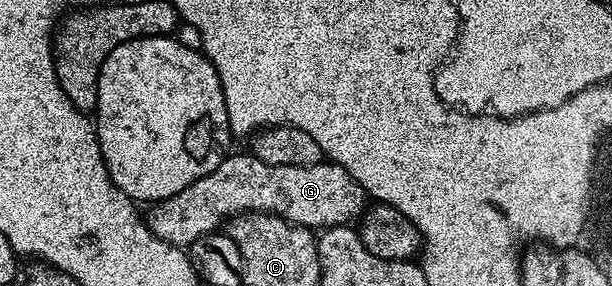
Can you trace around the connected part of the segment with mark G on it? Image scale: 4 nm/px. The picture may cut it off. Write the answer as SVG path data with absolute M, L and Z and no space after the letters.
M231 152L220 163L220 167L216 167L216 171L204 175L204 179L196 179L196 183L184 187L184 191L157 202L151 208L154 210L151 211L150 217L148 215L150 230L168 243L179 247L189 247L201 237L211 236L217 230L214 228L218 224L219 228L230 218L243 213L271 213L294 225L303 225L305 229L321 231L337 225L350 225L357 222L367 212L368 190L360 187L360 183L356 183L356 179L352 179L352 175L344 171L344 167L333 163L273 165L264 163L264 159L253 156L249 152L246 153Z

